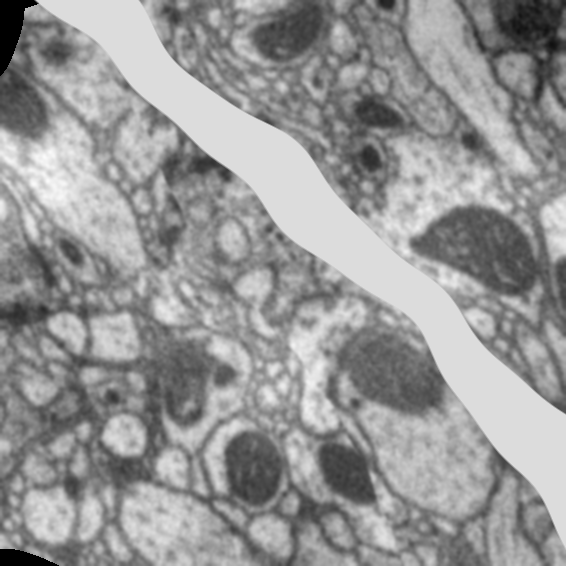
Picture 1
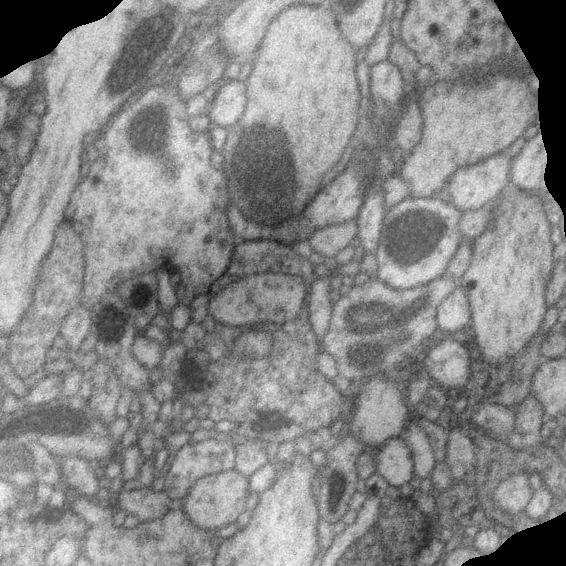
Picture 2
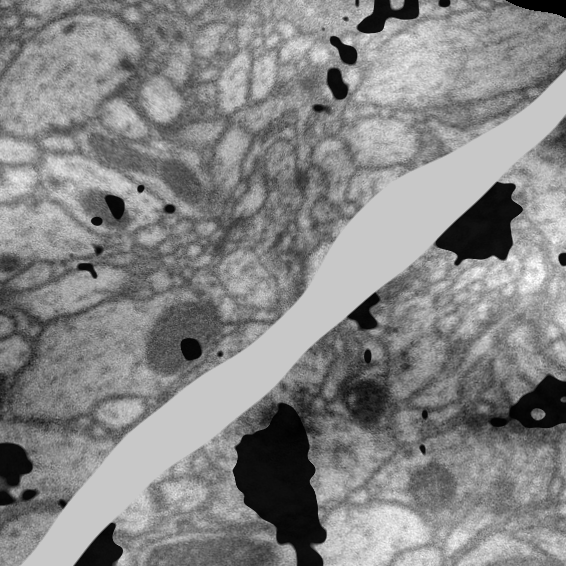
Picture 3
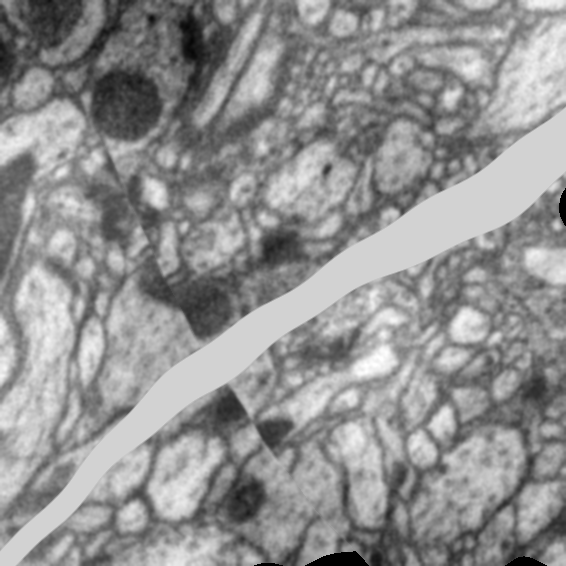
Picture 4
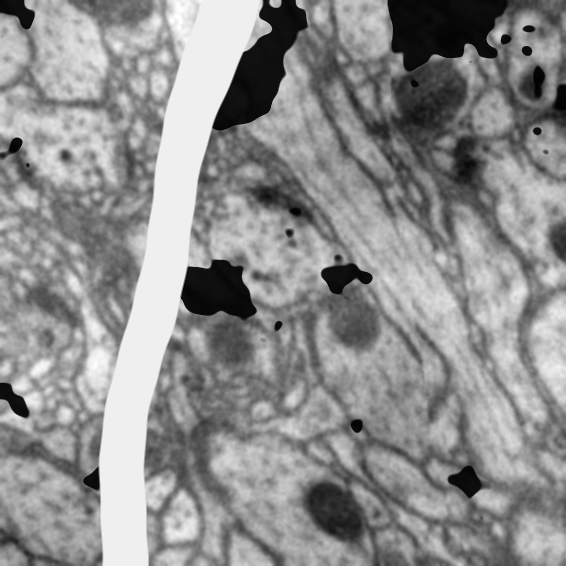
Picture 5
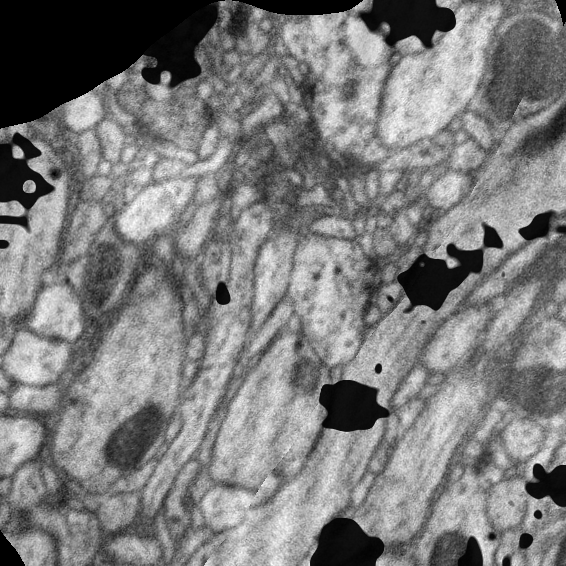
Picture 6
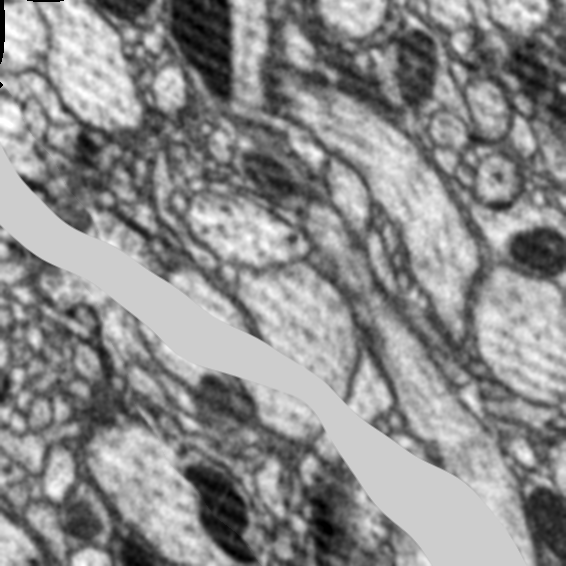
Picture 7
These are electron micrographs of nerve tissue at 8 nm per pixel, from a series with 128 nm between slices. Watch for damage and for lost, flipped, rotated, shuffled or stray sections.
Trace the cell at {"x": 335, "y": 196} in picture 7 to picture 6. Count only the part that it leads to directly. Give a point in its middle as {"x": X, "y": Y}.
{"x": 448, "y": 348}

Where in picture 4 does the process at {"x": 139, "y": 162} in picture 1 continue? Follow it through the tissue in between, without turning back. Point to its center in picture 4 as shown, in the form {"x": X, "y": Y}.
{"x": 403, "y": 160}

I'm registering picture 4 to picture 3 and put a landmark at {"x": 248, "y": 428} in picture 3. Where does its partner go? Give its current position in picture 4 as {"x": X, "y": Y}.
{"x": 116, "y": 243}

